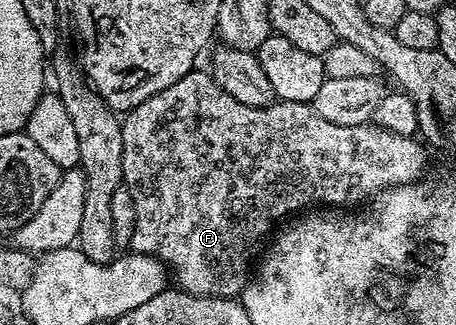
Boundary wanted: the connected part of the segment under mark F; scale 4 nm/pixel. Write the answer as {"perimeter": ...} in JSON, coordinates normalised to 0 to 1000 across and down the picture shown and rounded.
{"perimeter":[[[441,212],[414,218],[410,231],[395,237],[395,249],[386,249],[386,262],[368,262],[368,274],[342,286],[325,311],[274,345],[268,366],[268,418],[272,422],[268,557],[283,575],[289,618],[298,631],[298,705],[289,717],[285,760],[307,785],[346,788],[377,837],[379,855],[382,846],[390,855],[388,880],[414,908],[471,908],[476,920],[529,911],[531,892],[553,855],[557,769],[583,720],[590,726],[603,708],[601,680],[640,652],[647,658],[686,637],[759,637],[792,628],[855,575],[914,560],[928,548],[939,495],[936,455],[906,418],[846,403],[820,378],[789,388],[735,385],[728,372],[702,360],[682,320],[667,314],[610,305],[588,326],[566,332],[535,323],[487,280],[469,234],[452,218],[443,222]]]}

